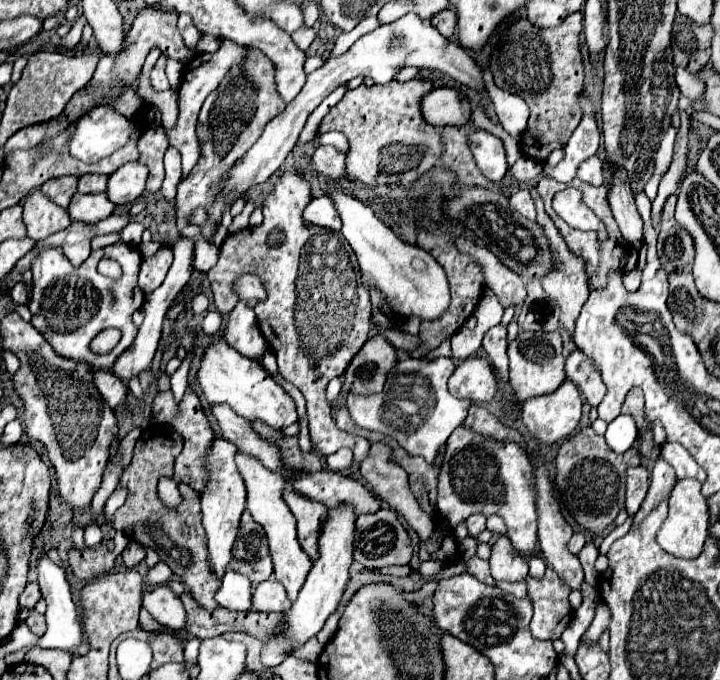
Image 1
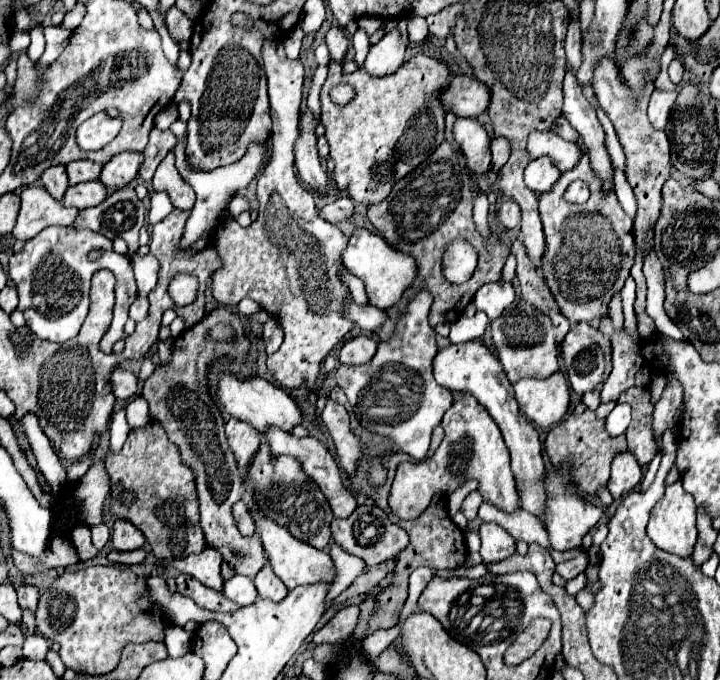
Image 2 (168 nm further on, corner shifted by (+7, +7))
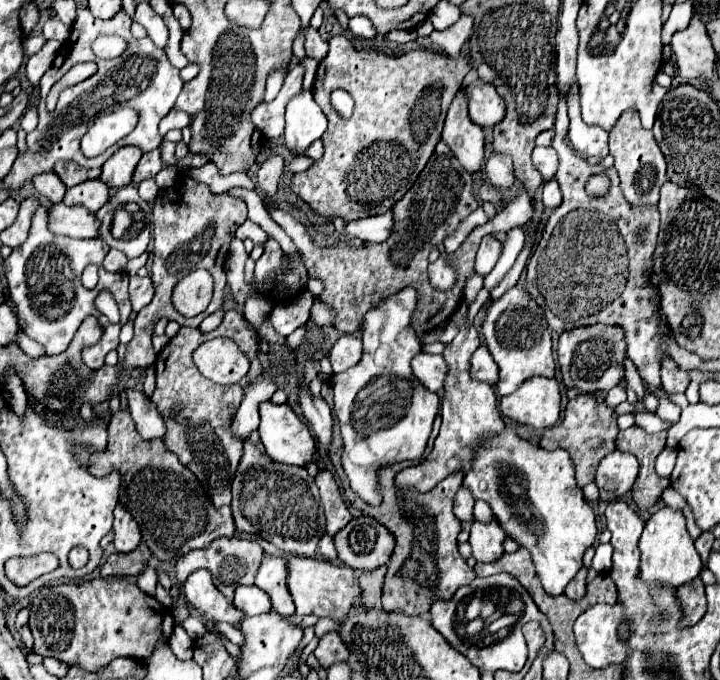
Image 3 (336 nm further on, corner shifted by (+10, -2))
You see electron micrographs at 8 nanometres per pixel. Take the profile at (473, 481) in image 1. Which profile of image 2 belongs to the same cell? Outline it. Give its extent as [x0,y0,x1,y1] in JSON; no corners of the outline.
[389,394,519,520]

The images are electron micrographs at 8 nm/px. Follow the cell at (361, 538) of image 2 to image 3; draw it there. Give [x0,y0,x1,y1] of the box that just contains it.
[334,515,394,571]

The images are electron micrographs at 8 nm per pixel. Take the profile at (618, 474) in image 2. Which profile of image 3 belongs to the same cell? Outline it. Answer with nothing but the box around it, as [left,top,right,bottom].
[596,451,638,501]

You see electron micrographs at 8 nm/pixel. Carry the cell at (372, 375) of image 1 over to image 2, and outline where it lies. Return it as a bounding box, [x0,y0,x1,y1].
[339,336,379,366]

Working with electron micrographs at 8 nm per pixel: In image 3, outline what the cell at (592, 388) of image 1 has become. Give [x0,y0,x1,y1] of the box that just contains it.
[558,323,626,393]

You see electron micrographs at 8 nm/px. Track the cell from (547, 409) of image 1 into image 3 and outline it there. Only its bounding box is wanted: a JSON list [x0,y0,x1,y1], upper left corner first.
[498,377,560,429]

